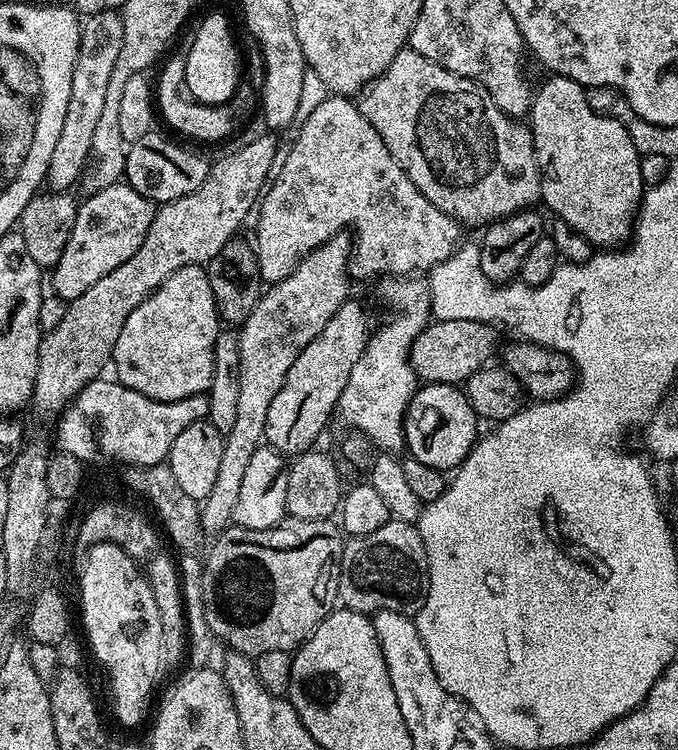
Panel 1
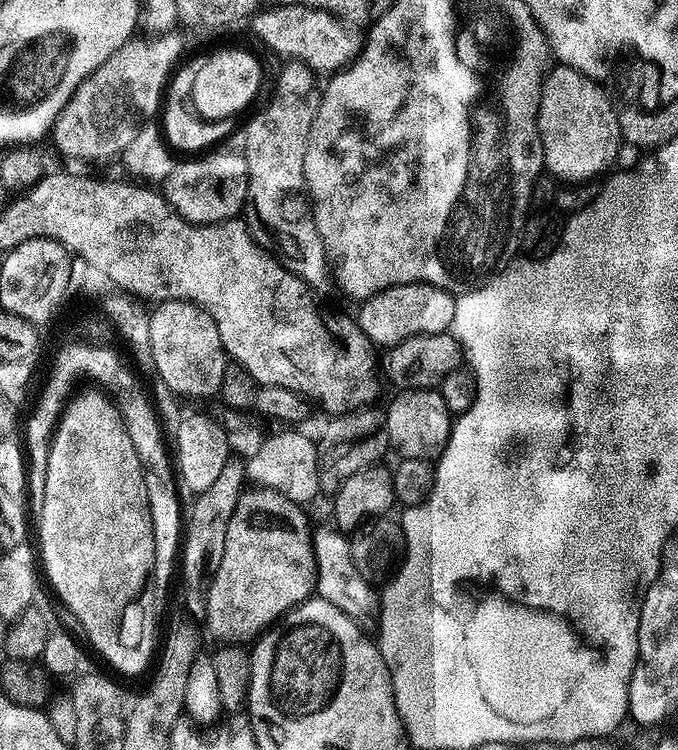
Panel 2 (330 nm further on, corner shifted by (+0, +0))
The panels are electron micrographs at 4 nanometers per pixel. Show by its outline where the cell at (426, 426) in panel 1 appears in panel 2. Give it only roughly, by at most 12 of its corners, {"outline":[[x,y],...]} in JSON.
{"outline":[[410,388],[386,404],[400,458],[435,461],[454,416],[439,390]]}

